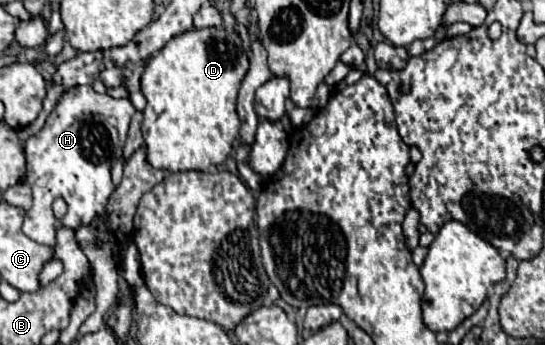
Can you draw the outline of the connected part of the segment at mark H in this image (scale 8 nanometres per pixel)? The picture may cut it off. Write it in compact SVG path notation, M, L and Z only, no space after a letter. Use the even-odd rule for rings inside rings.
M90 85L64 93L60 105L56 105L47 118L44 129L26 141L26 183L32 187L34 203L24 215L22 231L30 239L46 247L56 245L58 219L52 215L52 201L56 197L62 197L68 203L68 213L64 215L62 225L74 231L80 225L88 225L88 221L104 211L114 189L110 167L112 161L122 155L134 113L136 109L130 99L114 99L106 93L100 95ZM108 117L114 117L114 121Z

